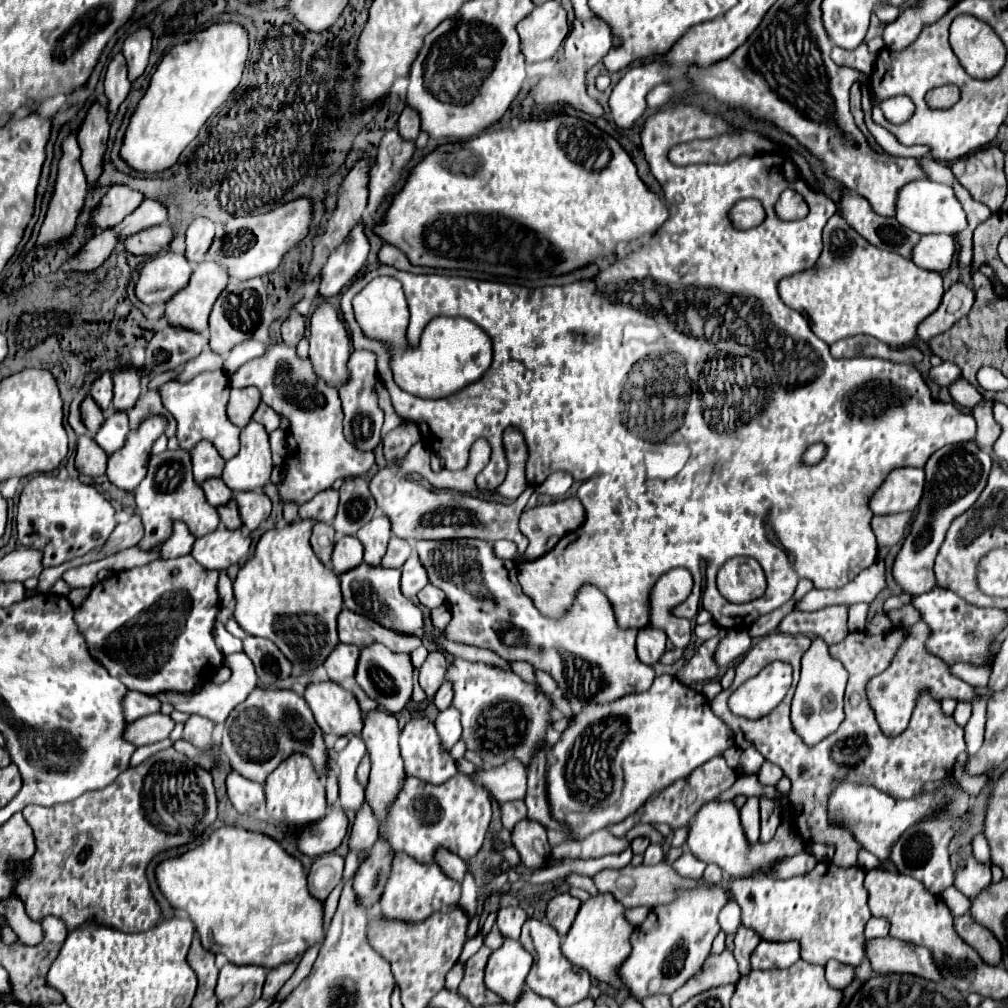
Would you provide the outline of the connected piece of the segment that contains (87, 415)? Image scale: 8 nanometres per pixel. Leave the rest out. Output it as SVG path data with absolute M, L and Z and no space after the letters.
M86 395L82 399L82 403L80 403L80 413L82 413L82 423L86 425L86 429L90 431L90 435L94 435L100 429L102 421L104 421L102 409L96 405L96 401L92 401L90 395Z

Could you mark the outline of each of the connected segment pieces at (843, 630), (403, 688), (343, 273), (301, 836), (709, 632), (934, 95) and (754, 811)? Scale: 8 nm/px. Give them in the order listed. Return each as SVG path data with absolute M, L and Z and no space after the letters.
M832 605L820 611L812 611L812 613L794 611L786 617L786 621L780 623L780 631L796 633L796 635L812 633L814 637L824 639L828 645L834 645L834 643L840 643L848 635L846 613L848 613L846 605Z
M370 645L370 647L364 647L360 653L356 681L362 687L362 691L378 703L378 707L396 715L412 701L412 689L414 689L412 673L414 673L414 667L412 667L408 655L392 653L384 645Z
M358 223L350 237L328 257L328 263L322 269L320 277L320 297L332 299L342 293L342 289L356 277L356 273L366 263L370 243L364 235L362 223Z
M332 809L320 823L296 835L298 849L308 857L334 853L348 835L348 817L342 809Z
M708 621L706 625L702 625L702 627L696 627L696 629L694 629L696 637L698 637L698 639L702 639L702 641L716 637L716 635L718 635L718 631L720 631L720 629L718 629L718 625L716 625L714 621Z
M946 85L946 87L936 87L928 93L926 101L932 105L932 107L950 107L954 105L956 101L960 99L960 91L958 87L954 85Z
M748 797L744 807L740 809L740 819L742 819L742 827L746 833L746 839L750 843L758 841L760 835L760 817L758 817L758 797Z

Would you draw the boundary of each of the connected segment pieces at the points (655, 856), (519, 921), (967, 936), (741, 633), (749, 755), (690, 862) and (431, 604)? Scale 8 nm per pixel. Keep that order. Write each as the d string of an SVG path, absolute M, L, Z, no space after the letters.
M650 843L650 847L644 853L644 863L646 865L658 865L664 857L664 845L660 843Z
M506 907L506 909L500 909L500 919L496 923L498 923L498 929L500 929L500 933L504 937L518 939L520 937L520 929L522 929L526 919L528 919L528 915L526 915L524 909Z
M970 915L954 917L954 929L956 933L972 947L978 951L978 955L988 963L988 965L998 965L1002 959L1002 949L996 937L976 921L972 921Z
M730 629L726 633L726 637L720 639L716 651L714 651L714 663L718 667L726 667L730 661L738 659L740 655L744 655L750 649L750 635L744 629Z
M744 749L740 755L738 771L740 773L758 773L762 763L764 763L764 757L756 749Z
M684 851L684 855L672 863L672 867L676 867L676 871L680 873L680 877L692 877L692 879L700 879L704 869L706 869L706 863L702 863L700 859L696 859L690 851Z
M426 585L426 587L418 593L418 599L420 599L420 603L422 603L424 607L434 609L434 607L444 605L444 601L446 601L446 593L444 593L442 589L434 587L434 585Z

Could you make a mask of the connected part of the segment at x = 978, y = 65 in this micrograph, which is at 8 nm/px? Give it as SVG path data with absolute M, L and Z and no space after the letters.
M960 15L953 20L949 43L964 71L976 79L990 79L1004 65L1006 49L1000 37L972 15Z

